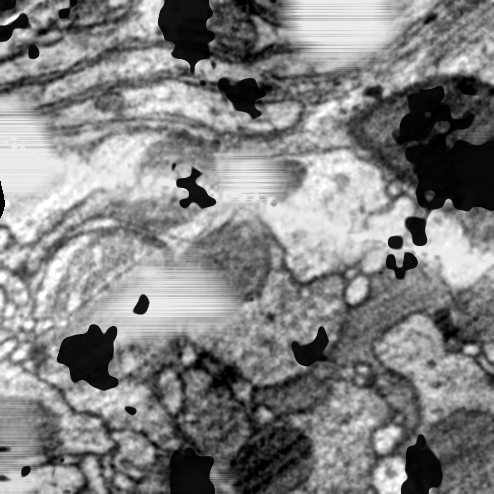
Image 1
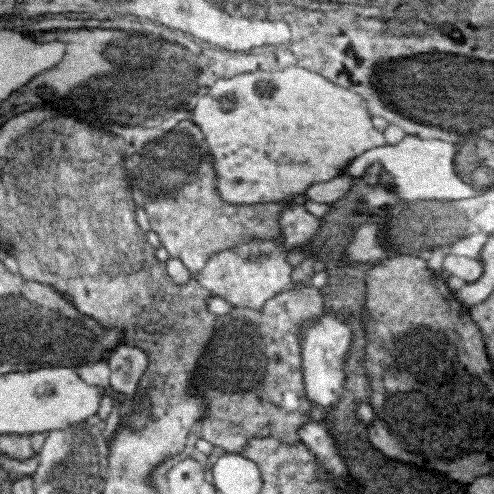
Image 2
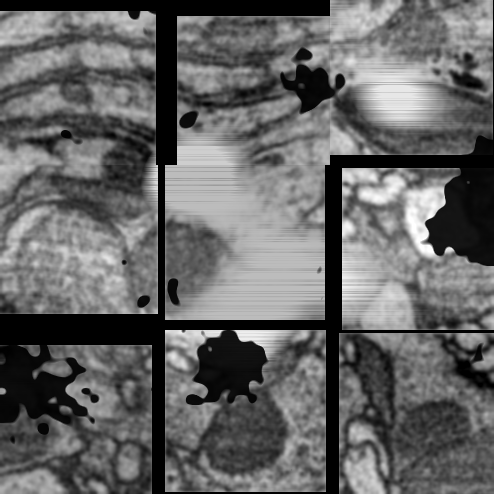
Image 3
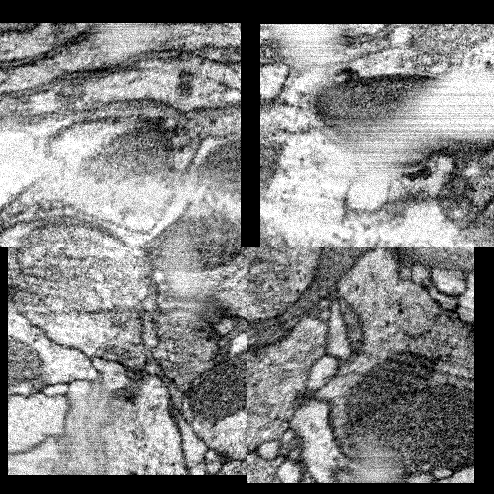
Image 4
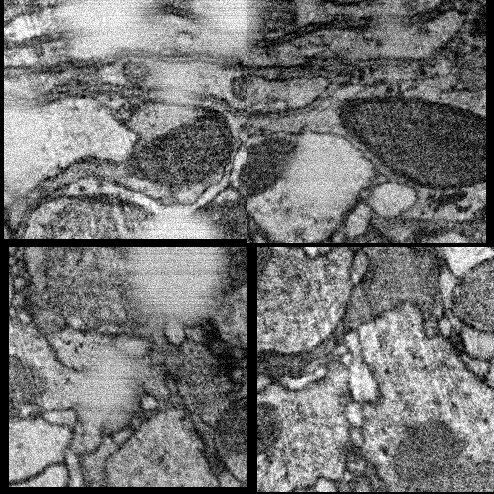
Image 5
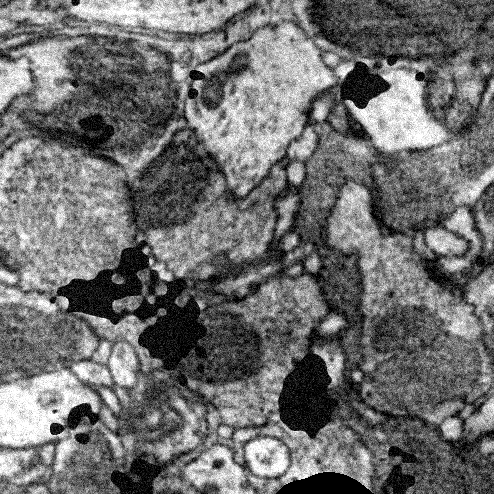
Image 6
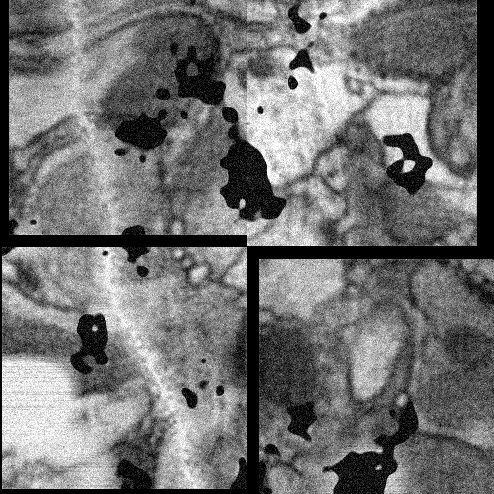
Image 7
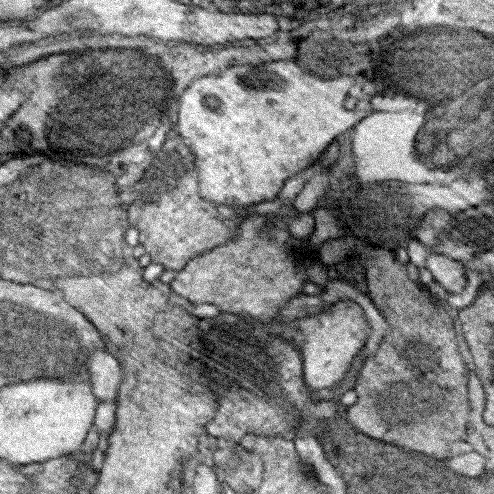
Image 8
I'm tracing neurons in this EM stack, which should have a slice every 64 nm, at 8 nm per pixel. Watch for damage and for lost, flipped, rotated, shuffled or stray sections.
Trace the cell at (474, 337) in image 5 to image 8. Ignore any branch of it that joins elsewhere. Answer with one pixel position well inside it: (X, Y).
(451, 274)

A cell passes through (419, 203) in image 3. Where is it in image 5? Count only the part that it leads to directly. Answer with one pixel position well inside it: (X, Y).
(464, 252)

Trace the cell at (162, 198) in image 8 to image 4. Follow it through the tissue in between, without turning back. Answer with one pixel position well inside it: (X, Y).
(230, 252)

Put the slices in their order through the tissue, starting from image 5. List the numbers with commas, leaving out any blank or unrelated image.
5, 4, 1, 3, 6, 2, 7, 8

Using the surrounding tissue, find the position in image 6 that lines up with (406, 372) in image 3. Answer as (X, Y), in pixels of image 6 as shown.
(372, 277)

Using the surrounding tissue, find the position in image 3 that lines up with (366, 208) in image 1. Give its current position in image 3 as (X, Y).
(350, 176)

